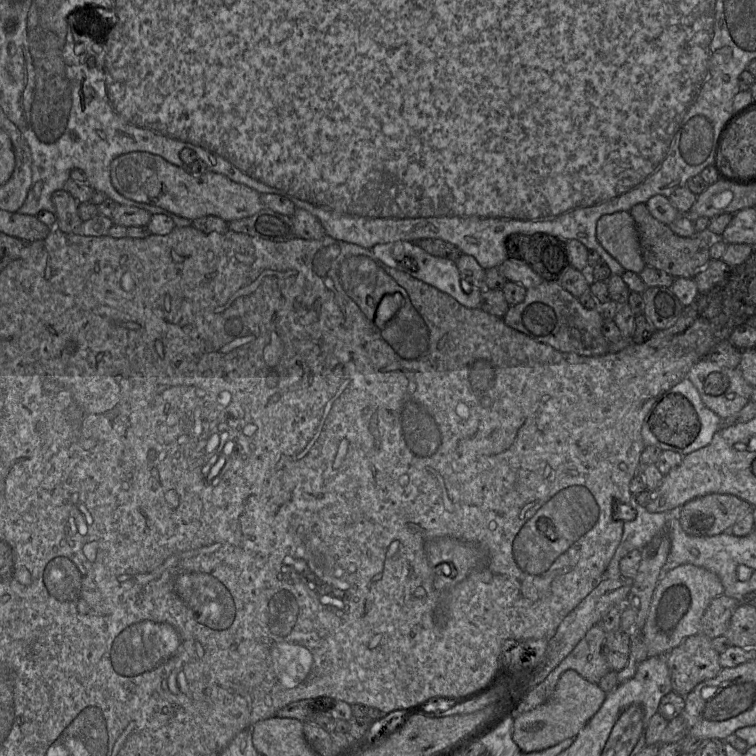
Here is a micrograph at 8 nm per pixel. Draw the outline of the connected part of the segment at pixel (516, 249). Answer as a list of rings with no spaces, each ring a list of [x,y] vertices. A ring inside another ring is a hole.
[[[514,234],[505,239],[509,259],[527,264],[545,281],[557,281],[568,264],[566,242],[547,234]]]

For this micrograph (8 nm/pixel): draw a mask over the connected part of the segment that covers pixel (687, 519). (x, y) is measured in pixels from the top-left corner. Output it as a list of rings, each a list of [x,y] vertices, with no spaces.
[[[707,494],[685,503],[678,511],[679,523],[690,536],[715,536],[728,532],[752,506],[729,494]]]

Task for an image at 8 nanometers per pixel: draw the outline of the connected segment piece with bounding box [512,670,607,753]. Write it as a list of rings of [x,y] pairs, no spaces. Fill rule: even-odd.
[[[573,670],[564,672],[551,697],[536,708],[515,716],[512,739],[524,753],[542,751],[568,738],[575,738],[601,707],[606,694],[596,683],[591,683]]]

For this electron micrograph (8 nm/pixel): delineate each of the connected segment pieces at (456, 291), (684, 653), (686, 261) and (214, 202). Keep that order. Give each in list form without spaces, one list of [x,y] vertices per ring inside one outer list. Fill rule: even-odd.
[[[395,241],[377,244],[371,248],[372,253],[386,265],[404,271],[441,293],[451,297],[466,308],[478,308],[483,289],[463,282],[460,284],[460,273],[453,261],[432,256],[422,250],[416,243],[409,241]]]
[[[701,632],[683,640],[666,655],[672,692],[685,697],[699,683],[716,677],[722,670],[719,656]]]
[[[644,203],[637,204],[633,206],[630,211],[630,215],[634,219],[636,229],[639,236],[639,243],[641,248],[641,253],[643,261],[647,266],[654,267],[656,269],[662,270],[674,278],[691,278],[701,270],[706,264],[711,260],[709,257],[709,247],[714,240],[714,236],[707,235],[706,233],[696,233],[693,237],[681,237],[672,232],[668,225],[663,224],[654,218]]]
[[[134,151],[118,156],[111,162],[110,173],[116,193],[127,200],[126,206],[134,206],[134,202],[146,203],[192,221],[204,216],[218,216],[229,223],[254,215],[264,207],[260,193],[244,184],[211,171],[192,175],[149,152]]]

